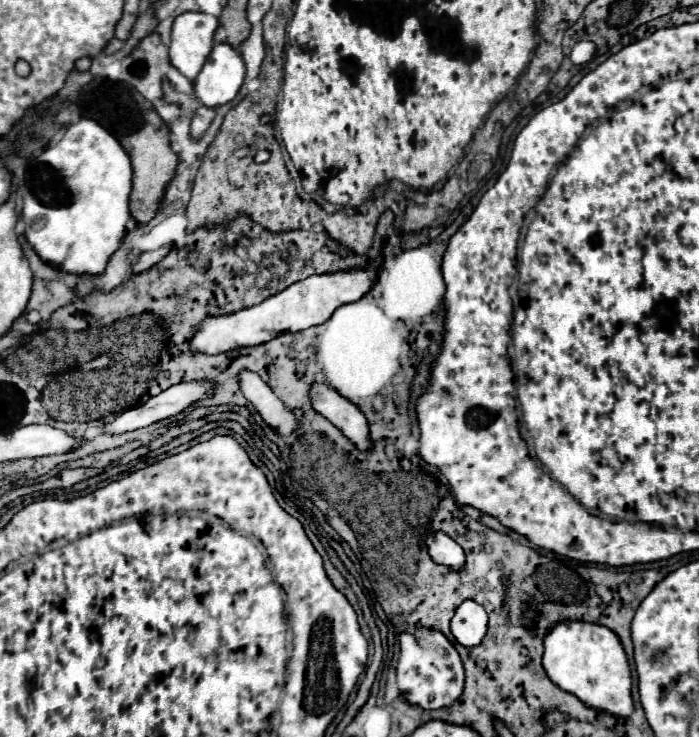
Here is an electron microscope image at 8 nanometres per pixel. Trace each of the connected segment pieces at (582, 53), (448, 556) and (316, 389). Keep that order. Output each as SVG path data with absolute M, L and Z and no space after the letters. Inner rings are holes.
M582 40L582 42L576 42L572 46L572 52L570 52L570 60L574 64L586 64L596 52L596 44L594 42L588 42L588 40Z
M436 532L436 534L428 536L426 544L428 544L428 552L436 564L450 566L454 570L464 570L466 554L454 540L450 540L450 536L446 536L444 532Z
M320 382L312 386L310 398L312 398L314 410L324 418L328 418L358 450L366 452L372 448L368 420L354 404L350 404L350 400L338 396L334 388Z

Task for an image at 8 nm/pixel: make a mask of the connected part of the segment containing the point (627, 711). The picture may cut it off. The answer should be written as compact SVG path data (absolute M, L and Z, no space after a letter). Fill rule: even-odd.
M590 622L556 624L544 640L544 670L548 678L564 692L574 694L588 708L608 712L618 718L628 718L634 712L632 704L632 674L620 638L606 626Z

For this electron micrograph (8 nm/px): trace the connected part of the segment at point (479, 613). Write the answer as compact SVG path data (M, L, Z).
M466 600L456 608L452 618L452 634L462 646L478 646L486 636L488 614L474 600Z

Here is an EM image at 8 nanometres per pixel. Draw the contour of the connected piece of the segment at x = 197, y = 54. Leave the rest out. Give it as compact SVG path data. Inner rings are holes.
M184 12L176 16L172 24L172 44L170 62L188 78L200 72L210 48L214 44L214 32L218 28L218 18L204 12Z

